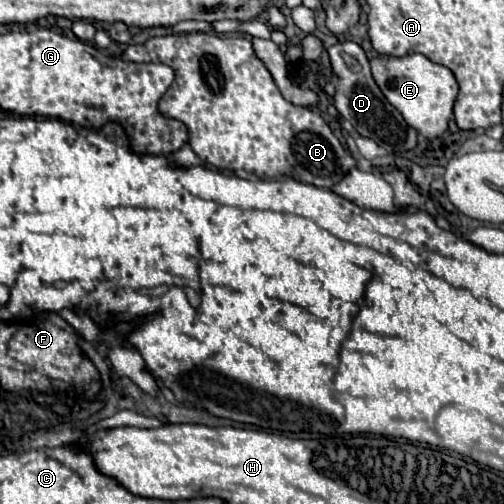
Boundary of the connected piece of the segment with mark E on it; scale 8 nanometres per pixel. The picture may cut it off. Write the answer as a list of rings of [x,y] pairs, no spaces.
[[[415,53],[405,57],[375,57],[371,59],[371,73],[387,101],[397,111],[401,111],[403,119],[419,135],[433,141],[447,131],[449,119],[453,117],[453,103],[459,91],[455,75],[447,67],[429,61],[425,55]]]

